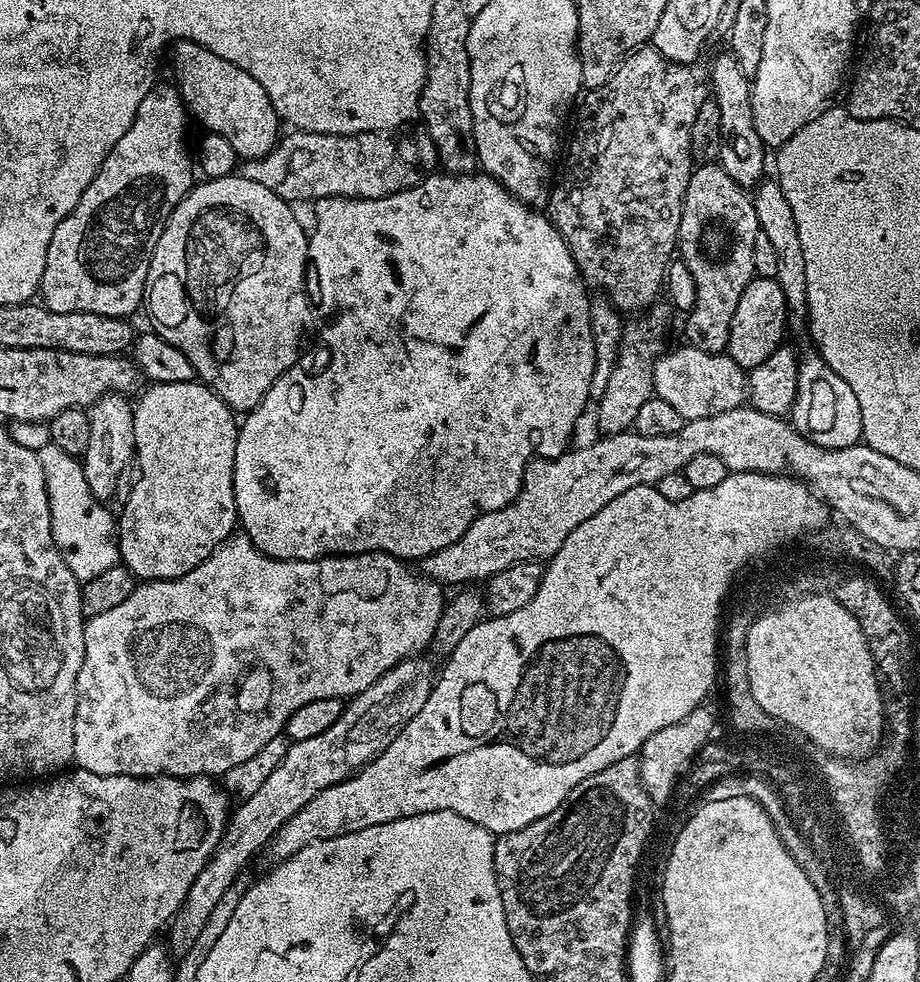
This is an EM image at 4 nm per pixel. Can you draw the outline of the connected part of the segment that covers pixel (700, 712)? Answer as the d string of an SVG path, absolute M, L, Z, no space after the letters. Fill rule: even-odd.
M701 706L690 710L682 722L673 722L671 726L662 726L646 742L638 753L640 761L640 777L642 786L646 794L651 798L653 805L660 806L667 800L673 799L679 777L692 764L692 759L700 752L700 747L712 736L712 731L716 728L716 720L712 717L712 712L708 706Z

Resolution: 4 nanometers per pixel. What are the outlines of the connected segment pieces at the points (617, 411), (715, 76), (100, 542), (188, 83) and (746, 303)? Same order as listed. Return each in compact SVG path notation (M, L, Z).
M660 302L625 323L618 358L614 364L614 374L610 374L610 382L598 398L597 404L600 405L596 408L596 424L603 435L613 436L629 431L636 423L642 402L653 396L654 366L664 355L664 343L668 340L668 312L670 313L669 305Z
M732 54L720 56L712 64L712 92L711 99L718 102L722 114L720 132L724 141L720 147L720 167L738 182L738 186L745 190L755 189L761 180L765 179L764 152L766 146L754 126L754 110L752 109L752 80L740 68L740 63Z
M48 445L38 452L46 478L46 490L52 519L52 543L60 551L66 566L81 582L98 578L120 560L118 520L107 503L96 499L86 484L81 461L64 453L58 446Z
M189 40L175 41L171 45L170 56L171 52L172 68L176 71L175 87L180 93L185 109L194 117L195 123L197 120L204 130L222 134L222 138L226 138L226 142L234 146L236 155L241 161L263 159L270 154L282 136L282 130L280 130L282 121L270 102L270 94L266 94L266 90L258 86L256 79L246 70L242 70L242 66L234 66L234 62L226 58L218 58L218 54Z
M756 276L746 290L742 290L742 298L738 298L738 307L734 309L734 322L730 322L730 338L726 354L742 369L762 366L776 348L785 343L784 327L790 324L790 313L786 294L782 294L782 286L771 276Z

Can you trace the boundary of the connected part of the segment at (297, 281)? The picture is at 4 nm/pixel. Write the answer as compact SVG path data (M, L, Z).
M239 174L223 176L217 180L205 179L204 184L197 183L182 202L170 214L168 223L164 225L162 234L154 246L154 254L150 258L150 270L148 281L144 284L146 297L146 309L152 319L151 331L160 335L176 346L193 364L195 375L212 391L217 392L236 414L247 414L255 410L262 402L266 390L282 374L286 374L291 368L297 367L300 356L300 339L304 336L304 315L308 312L308 296L304 293L304 272L309 271L308 262L308 237L306 228L300 225L298 217L292 213L293 205L279 197L273 190L258 182L251 181Z

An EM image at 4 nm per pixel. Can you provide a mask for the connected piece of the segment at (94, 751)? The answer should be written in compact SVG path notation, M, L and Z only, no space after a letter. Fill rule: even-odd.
M236 530L217 546L214 554L210 554L210 558L206 558L206 562L202 562L198 566L194 566L194 570L182 574L182 578L149 580L137 583L136 589L130 594L130 598L126 598L126 602L121 602L120 605L106 610L106 614L87 617L84 625L84 661L78 670L76 713L74 714L74 754L72 758L75 767L82 772L102 774L103 776L211 776L213 778L220 778L223 772L228 772L231 768L236 768L239 764L244 764L247 760L254 759L276 735L281 735L284 732L284 727L290 718L290 714L294 714L294 710L300 709L301 706L306 706L306 702L315 702L317 698L354 697L362 690L366 690L366 686L374 686L374 682L378 682L378 678L382 678L382 674L389 672L395 664L423 653L420 651L423 648L425 651L431 645L432 635L438 626L438 618L442 618L442 610L446 603L446 595L444 596L445 589L437 584L435 580L431 580L429 576L423 574L415 576L408 568L411 567L405 561L389 556L387 552L337 554L334 556L322 556L318 560L279 560L278 558L270 558L266 554L262 554L253 546L250 538L244 531ZM388 572L393 572L396 575L389 584Z

